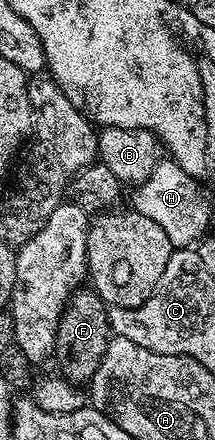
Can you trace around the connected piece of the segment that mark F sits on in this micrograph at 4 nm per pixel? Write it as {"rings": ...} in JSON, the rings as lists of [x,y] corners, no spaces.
{"rings":[[[82,287],[69,297],[56,328],[54,360],[58,361],[60,374],[76,385],[88,384],[98,370],[111,340],[109,307],[91,287]]]}

